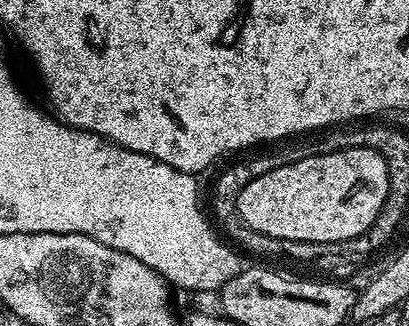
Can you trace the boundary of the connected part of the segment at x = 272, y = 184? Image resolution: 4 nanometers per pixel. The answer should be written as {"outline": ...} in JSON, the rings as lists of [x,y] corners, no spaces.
{"outline":[[[370,148],[342,149],[340,152],[302,158],[262,174],[246,186],[237,200],[237,210],[254,230],[277,242],[336,243],[362,234],[383,210],[388,192],[388,165]]]}

